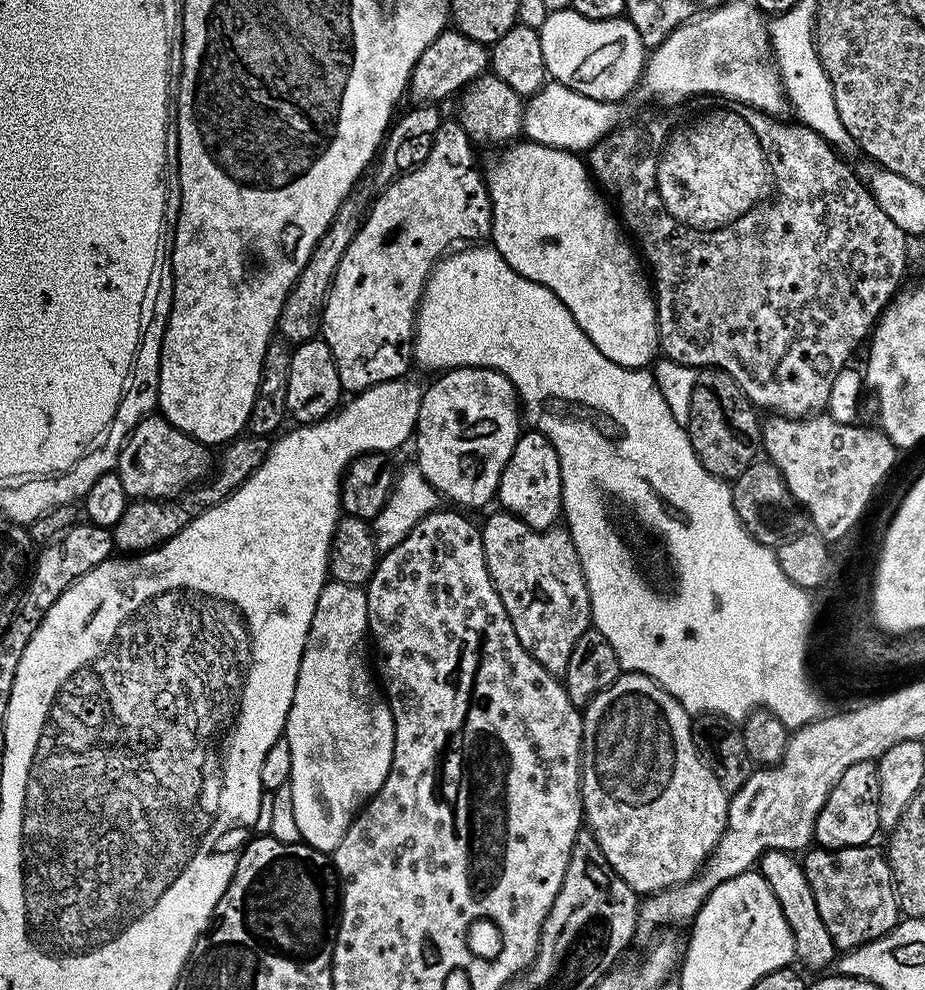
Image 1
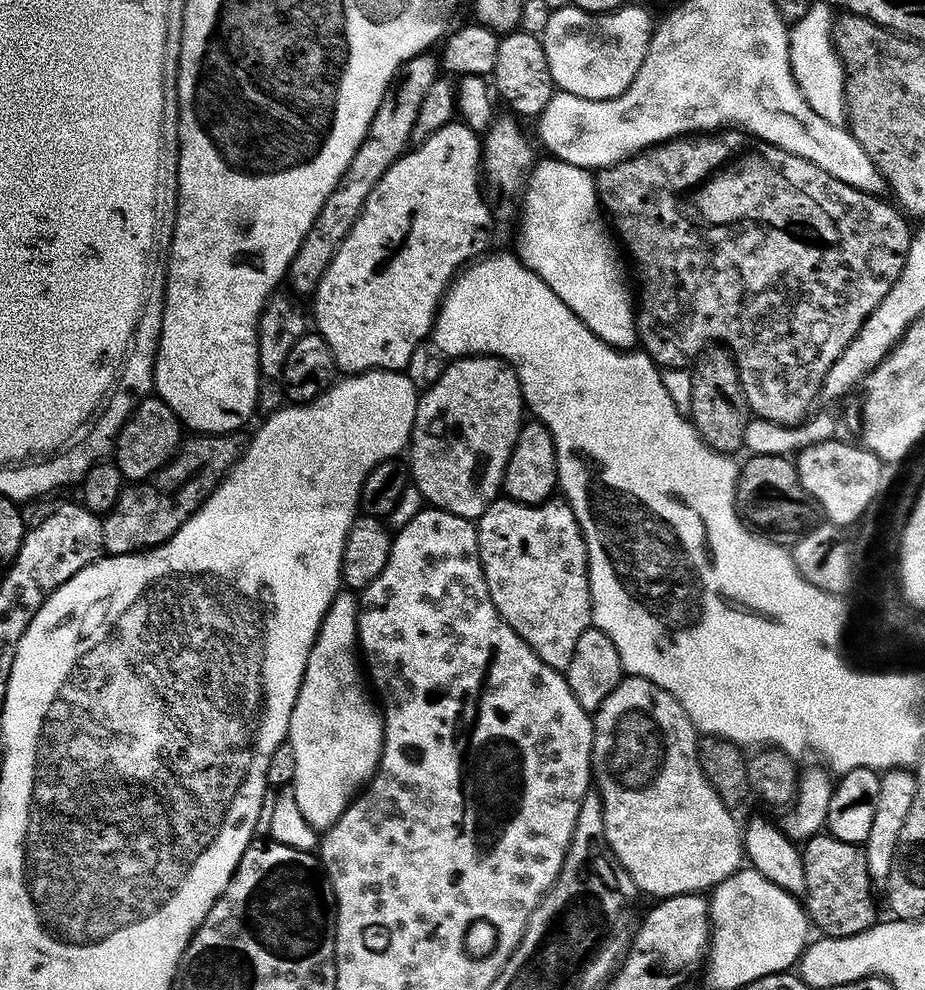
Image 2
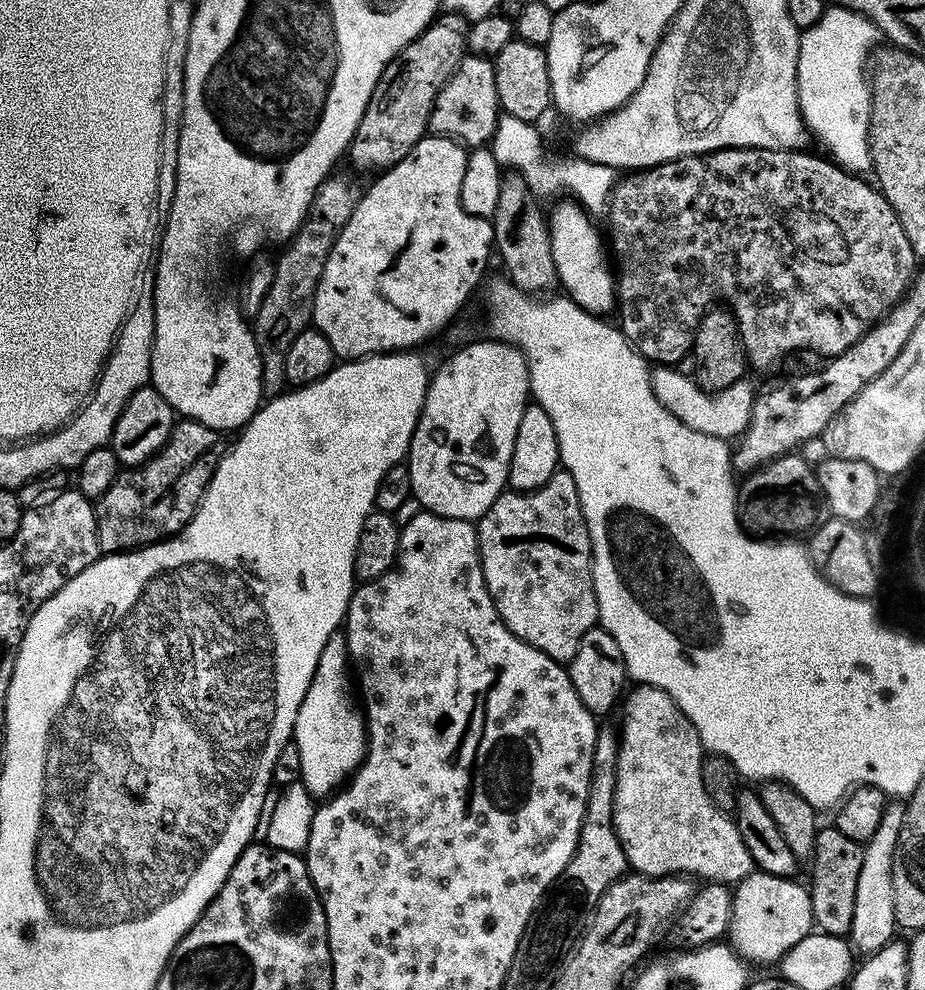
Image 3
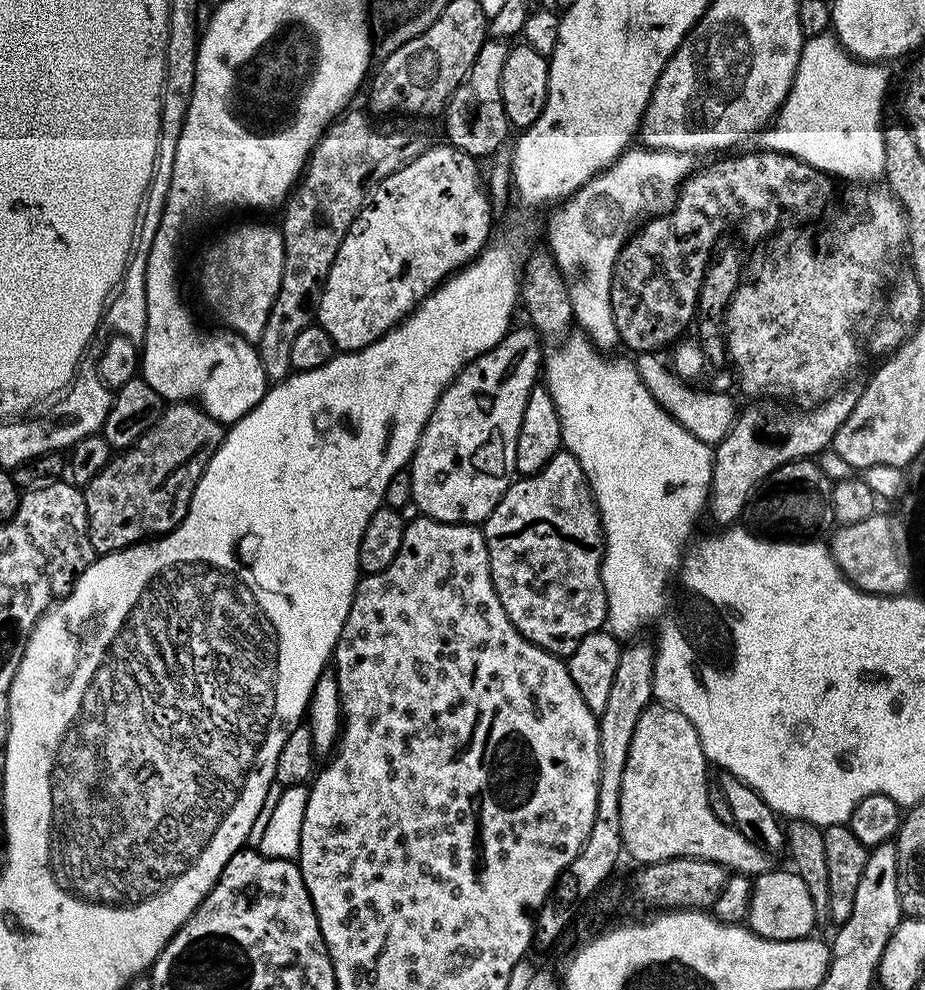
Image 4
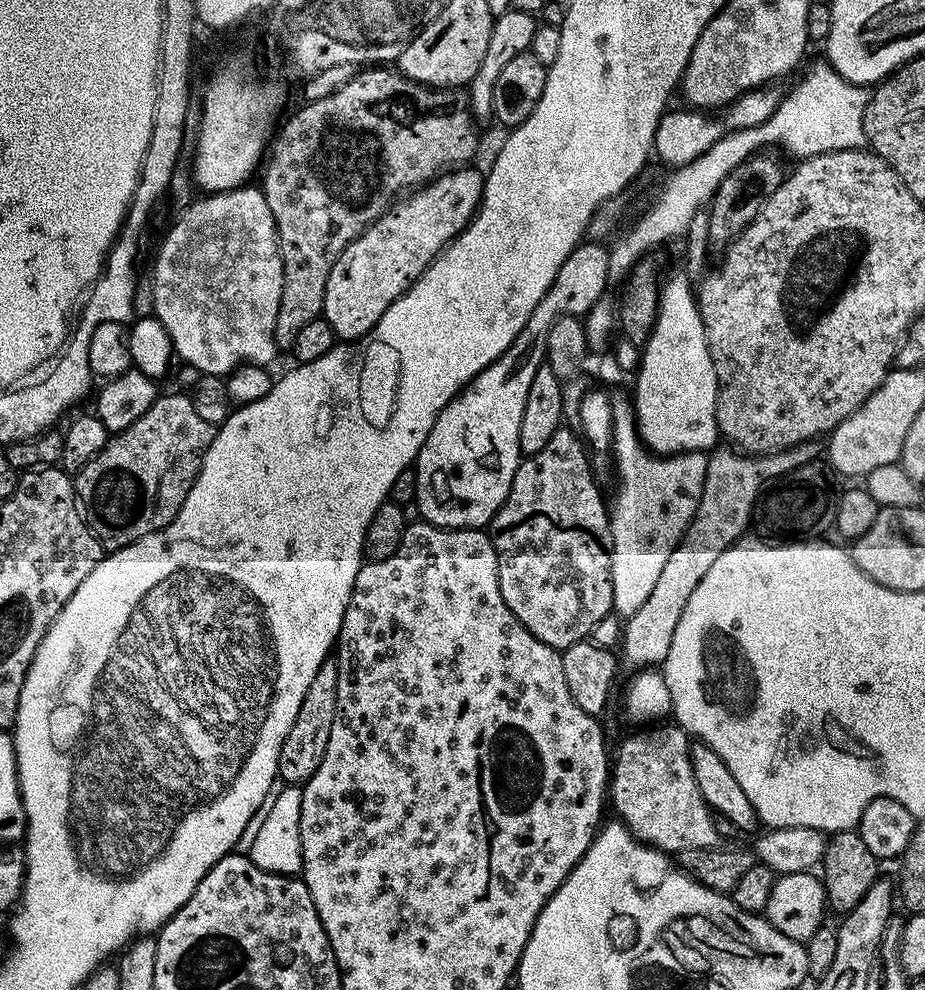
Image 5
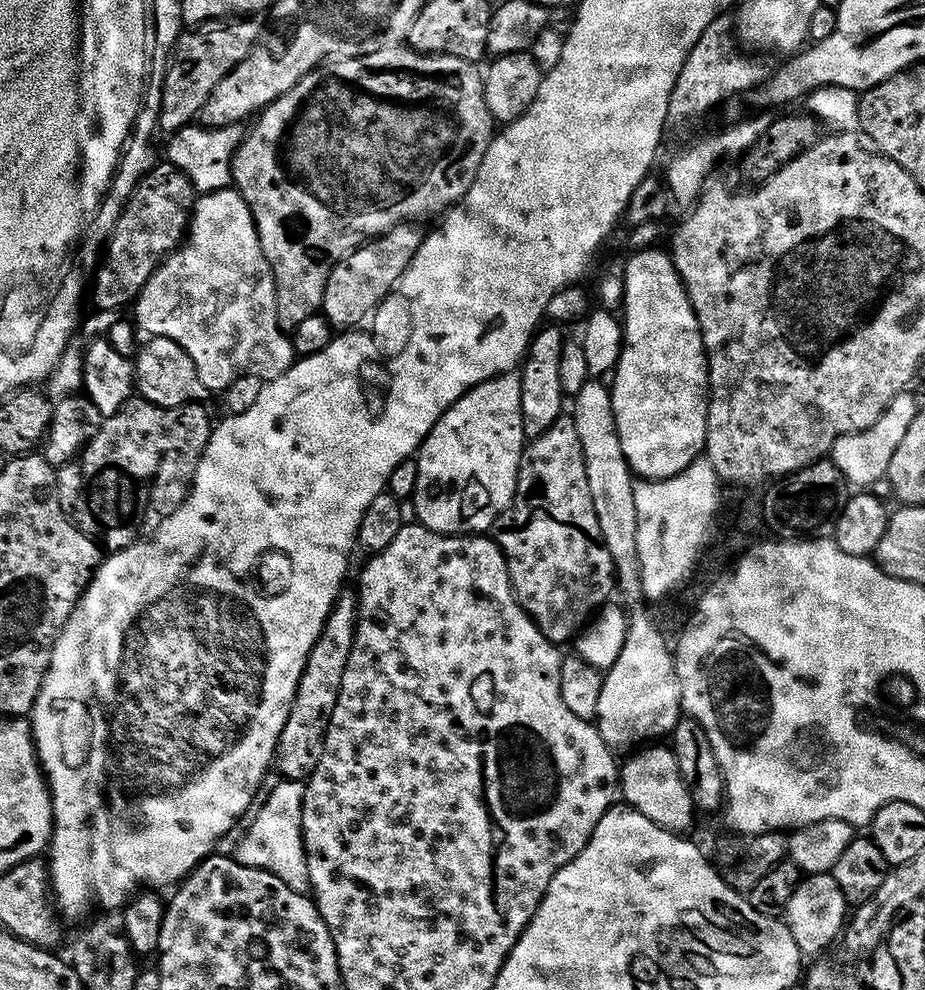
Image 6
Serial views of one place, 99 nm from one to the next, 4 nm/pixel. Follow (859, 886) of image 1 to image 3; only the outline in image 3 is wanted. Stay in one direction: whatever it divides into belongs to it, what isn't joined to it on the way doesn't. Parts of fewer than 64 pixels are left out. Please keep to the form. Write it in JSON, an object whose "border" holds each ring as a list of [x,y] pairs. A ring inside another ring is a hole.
{"border":[[[835,826],[821,827],[814,842],[812,884],[807,885],[812,907],[812,922],[819,931],[847,937],[854,922],[854,894],[858,890],[858,870],[862,870],[863,847],[846,838]]]}

